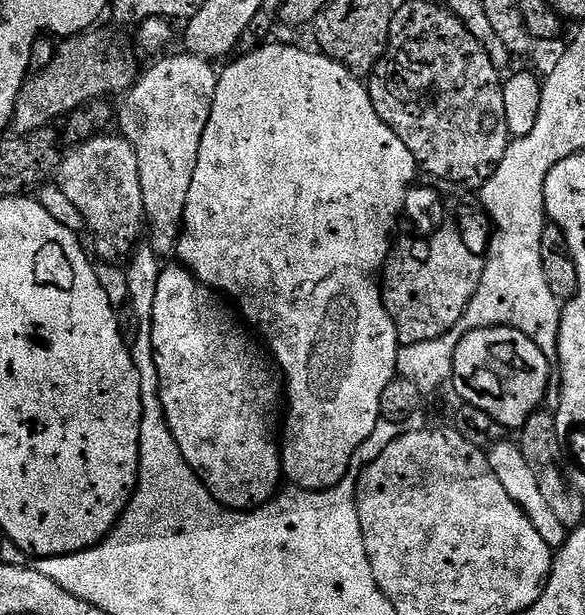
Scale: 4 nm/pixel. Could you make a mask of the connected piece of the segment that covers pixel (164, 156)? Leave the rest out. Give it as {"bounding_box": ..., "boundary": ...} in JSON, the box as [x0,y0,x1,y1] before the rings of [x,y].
{"bounding_box":[119,51,218,255],"boundary":[[[181,51],[178,57],[162,56],[158,65],[142,72],[133,88],[124,94],[125,102],[119,109],[120,136],[131,143],[139,159],[139,187],[143,187],[143,207],[147,222],[147,241],[158,255],[172,254],[177,247],[177,236],[187,211],[187,194],[191,192],[191,179],[195,179],[195,167],[199,159],[199,143],[203,143],[203,131],[211,115],[211,107],[217,90],[218,70],[213,70],[212,60],[198,57],[196,53]]]}

